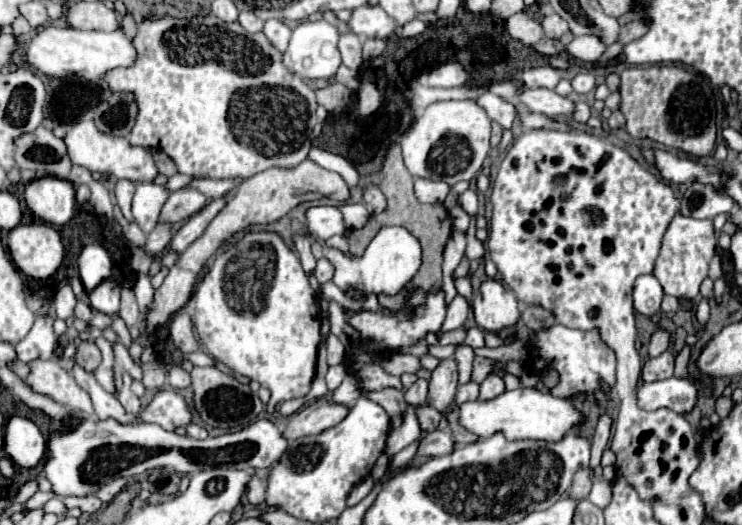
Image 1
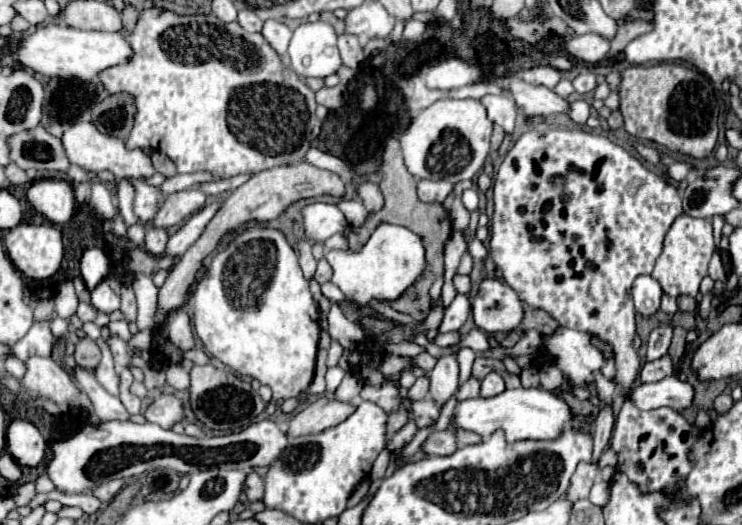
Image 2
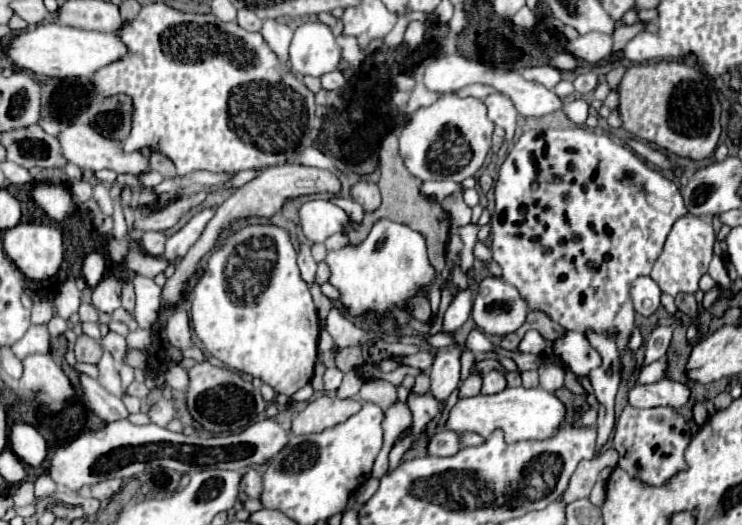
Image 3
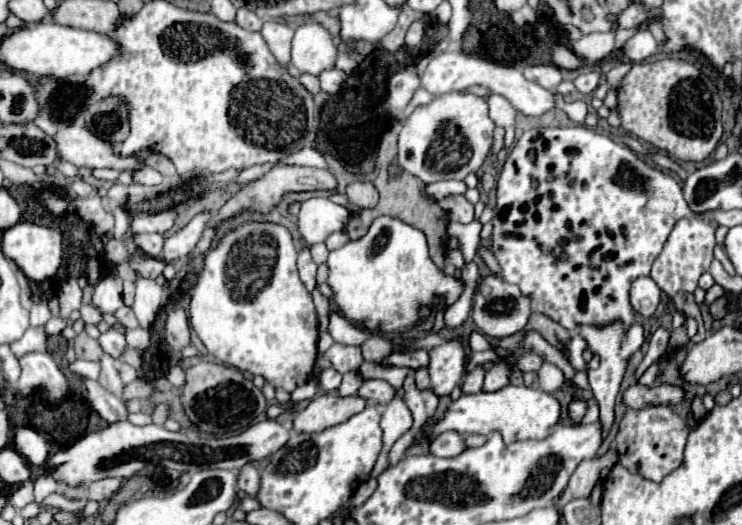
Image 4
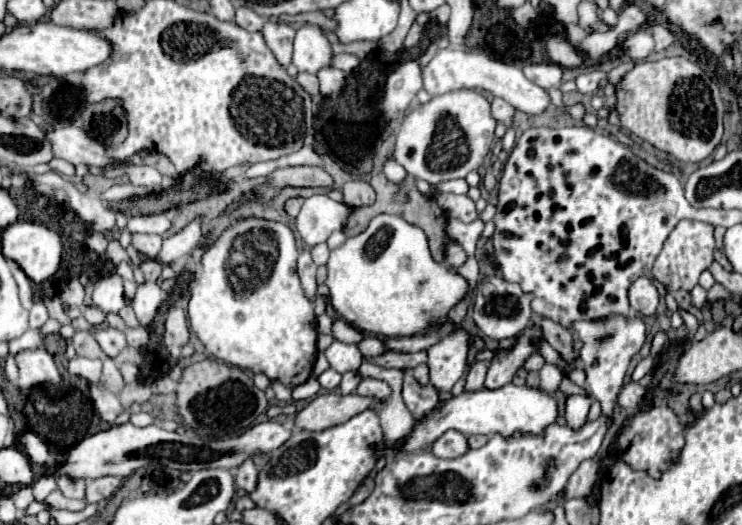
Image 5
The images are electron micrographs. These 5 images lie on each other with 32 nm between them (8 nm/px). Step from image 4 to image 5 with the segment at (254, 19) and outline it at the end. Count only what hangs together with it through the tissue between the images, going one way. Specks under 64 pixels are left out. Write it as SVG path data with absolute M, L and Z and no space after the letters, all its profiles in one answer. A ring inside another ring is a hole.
M242 6L242 8L236 10L234 22L236 22L240 28L248 30L248 32L256 32L256 30L260 30L260 28L266 24L266 18L264 18L264 16L258 16L254 10Z

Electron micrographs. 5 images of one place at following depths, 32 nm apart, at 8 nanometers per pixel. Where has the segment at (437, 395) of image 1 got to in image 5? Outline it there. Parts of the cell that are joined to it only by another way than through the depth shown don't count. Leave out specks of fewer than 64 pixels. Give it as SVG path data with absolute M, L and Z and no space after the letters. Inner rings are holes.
M456 326L450 334L442 336L432 348L428 348L430 382L438 392L450 392L456 380L466 372L470 350L470 334Z

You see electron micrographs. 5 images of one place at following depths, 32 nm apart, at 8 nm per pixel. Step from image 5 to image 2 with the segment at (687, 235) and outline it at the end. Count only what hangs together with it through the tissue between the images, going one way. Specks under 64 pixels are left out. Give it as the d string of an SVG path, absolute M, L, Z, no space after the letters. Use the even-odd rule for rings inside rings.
M678 216L674 224L670 226L666 240L664 240L664 250L656 260L656 266L652 270L654 280L658 280L660 288L668 296L678 296L678 294L698 294L700 280L706 276L708 262L714 254L714 234L712 234L712 220L708 218L692 218L692 216Z

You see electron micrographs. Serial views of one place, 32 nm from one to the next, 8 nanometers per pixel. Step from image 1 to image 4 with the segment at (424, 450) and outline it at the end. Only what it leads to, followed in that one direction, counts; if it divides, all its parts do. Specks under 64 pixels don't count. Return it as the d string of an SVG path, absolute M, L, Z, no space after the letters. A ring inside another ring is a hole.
M444 432L430 442L430 454L440 458L454 458L466 450L464 436L458 432Z

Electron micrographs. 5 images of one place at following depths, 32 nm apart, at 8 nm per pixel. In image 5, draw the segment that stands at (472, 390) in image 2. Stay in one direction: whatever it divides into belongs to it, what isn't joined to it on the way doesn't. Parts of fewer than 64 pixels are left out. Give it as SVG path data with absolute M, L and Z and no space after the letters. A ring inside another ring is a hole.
M474 362L474 366L466 374L466 390L480 390L484 386L486 372L488 372L488 362Z

